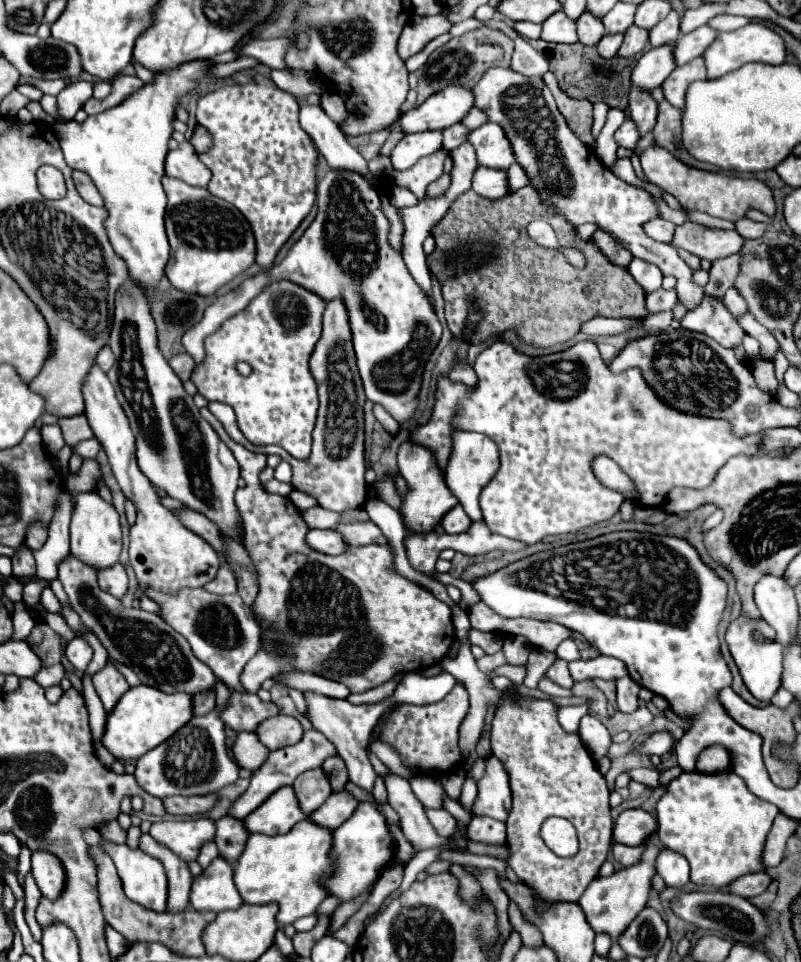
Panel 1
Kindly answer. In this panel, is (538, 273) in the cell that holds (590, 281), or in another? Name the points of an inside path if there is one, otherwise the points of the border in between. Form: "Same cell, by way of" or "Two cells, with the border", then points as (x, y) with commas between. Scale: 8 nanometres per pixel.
Same cell, by way of (571, 287)

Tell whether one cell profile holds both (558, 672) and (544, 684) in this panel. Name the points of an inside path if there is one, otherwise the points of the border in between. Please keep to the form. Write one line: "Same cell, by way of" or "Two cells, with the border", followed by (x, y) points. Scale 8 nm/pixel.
Two cells, with the border (546, 675), (550, 680), (552, 680), (552, 682), (558, 684), (558, 686), (561, 686), (565, 689), (572, 689)

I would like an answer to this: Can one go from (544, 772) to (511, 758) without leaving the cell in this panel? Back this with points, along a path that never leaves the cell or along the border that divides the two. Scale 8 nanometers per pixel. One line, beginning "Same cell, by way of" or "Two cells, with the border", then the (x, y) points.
Same cell, by way of (527, 775)

